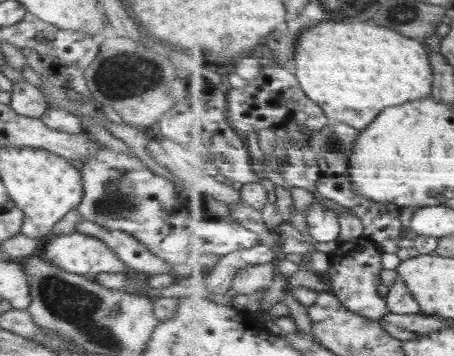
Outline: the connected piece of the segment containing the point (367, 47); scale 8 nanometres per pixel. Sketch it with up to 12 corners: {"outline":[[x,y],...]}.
{"outline":[[373,19],[309,26],[294,65],[332,122],[361,131],[427,98],[425,41]]}

